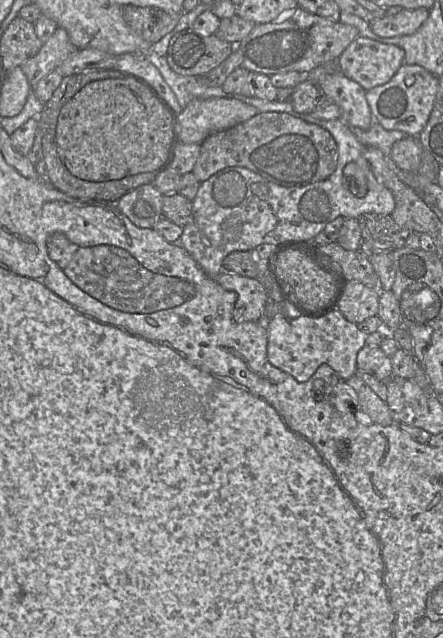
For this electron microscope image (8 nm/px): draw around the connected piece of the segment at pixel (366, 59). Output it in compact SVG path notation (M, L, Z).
M358 36L337 59L339 70L364 90L387 83L404 64L402 48Z

